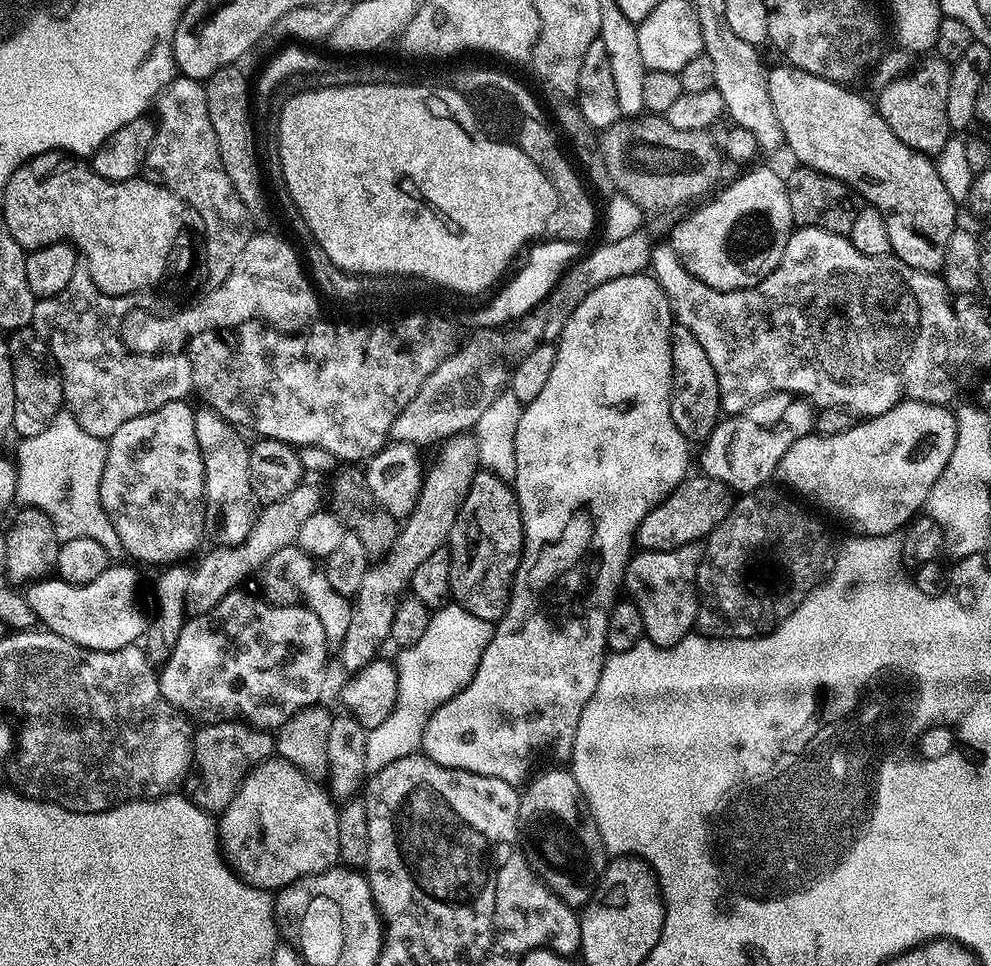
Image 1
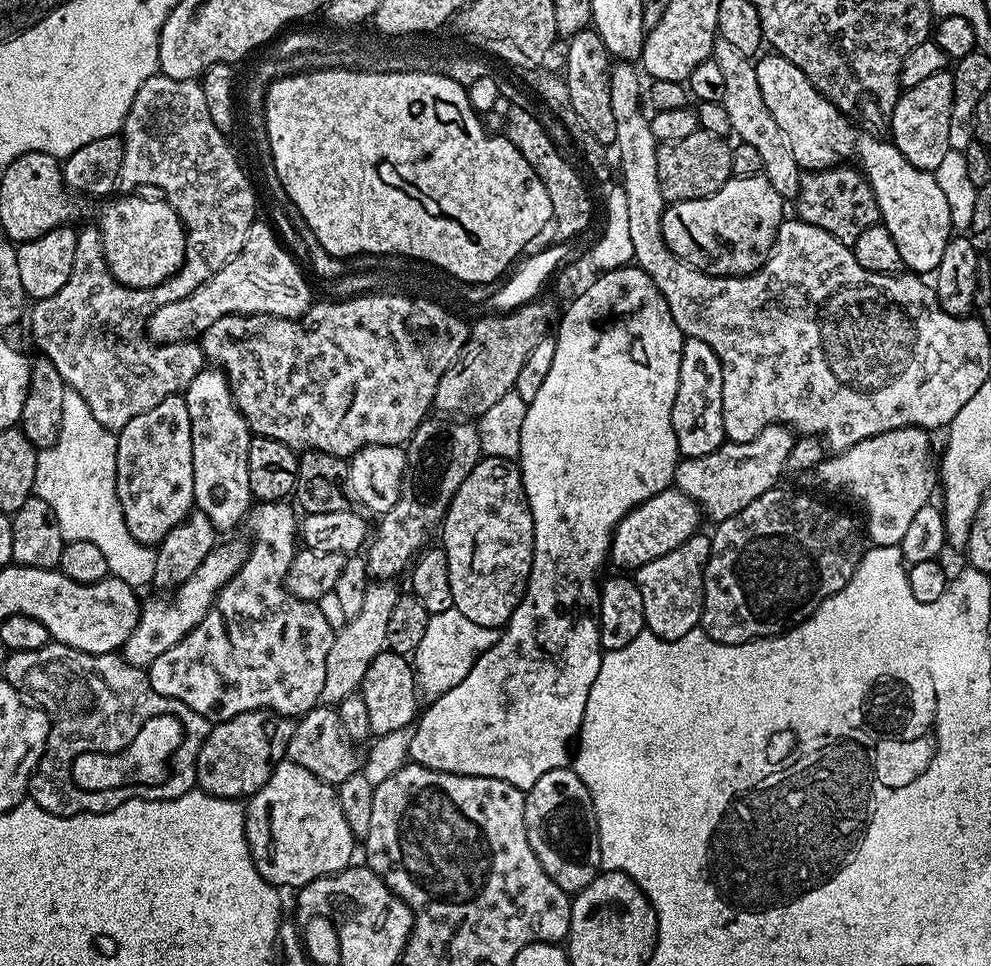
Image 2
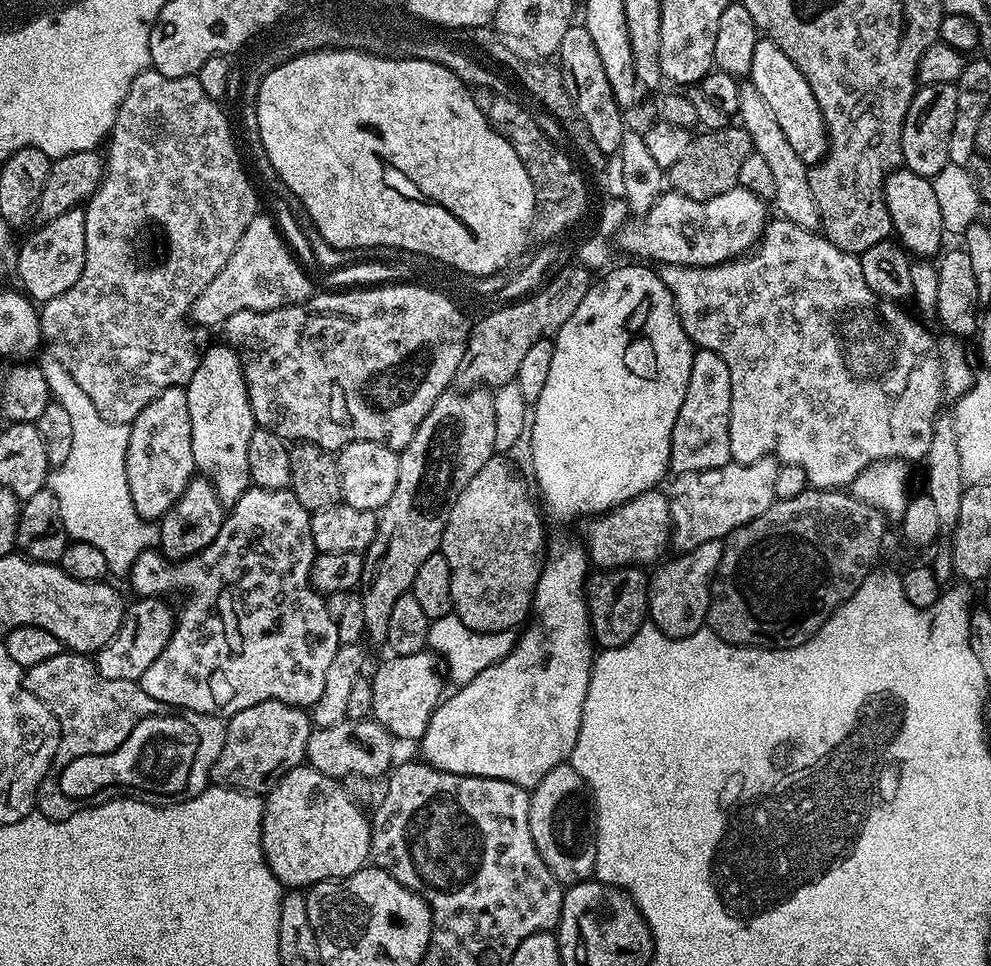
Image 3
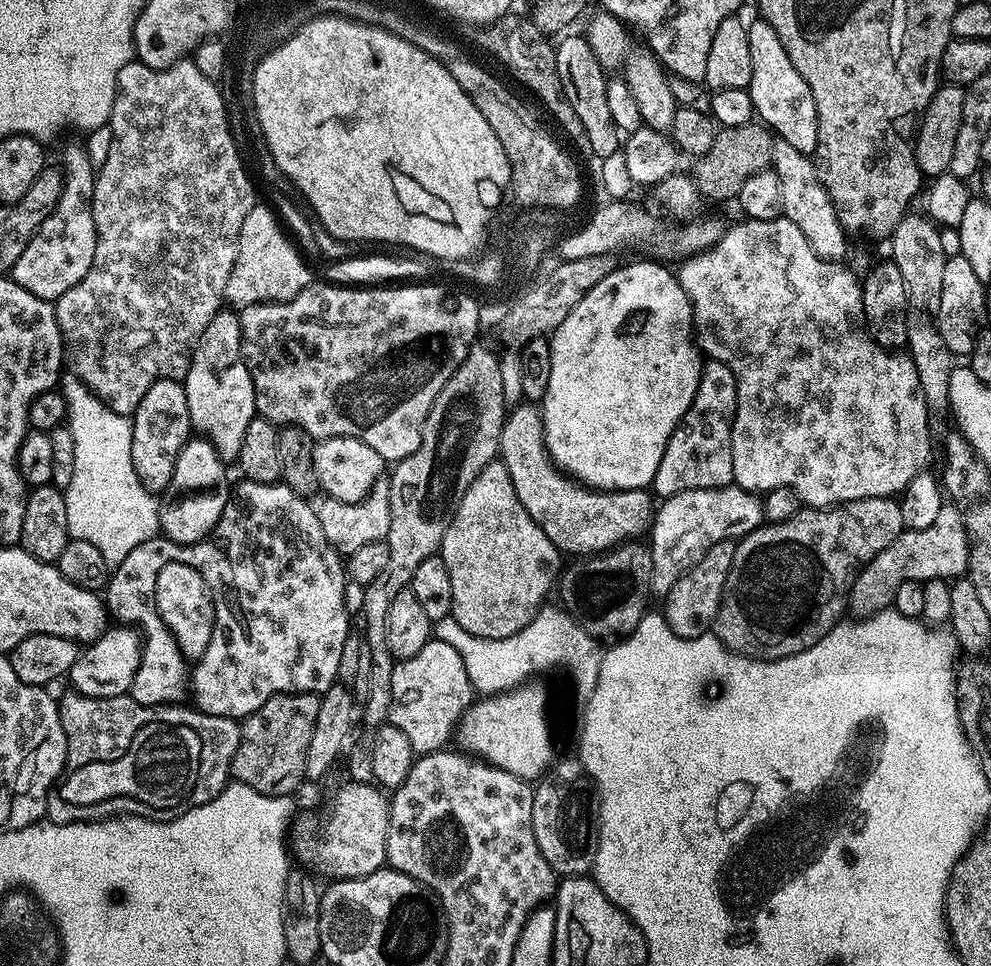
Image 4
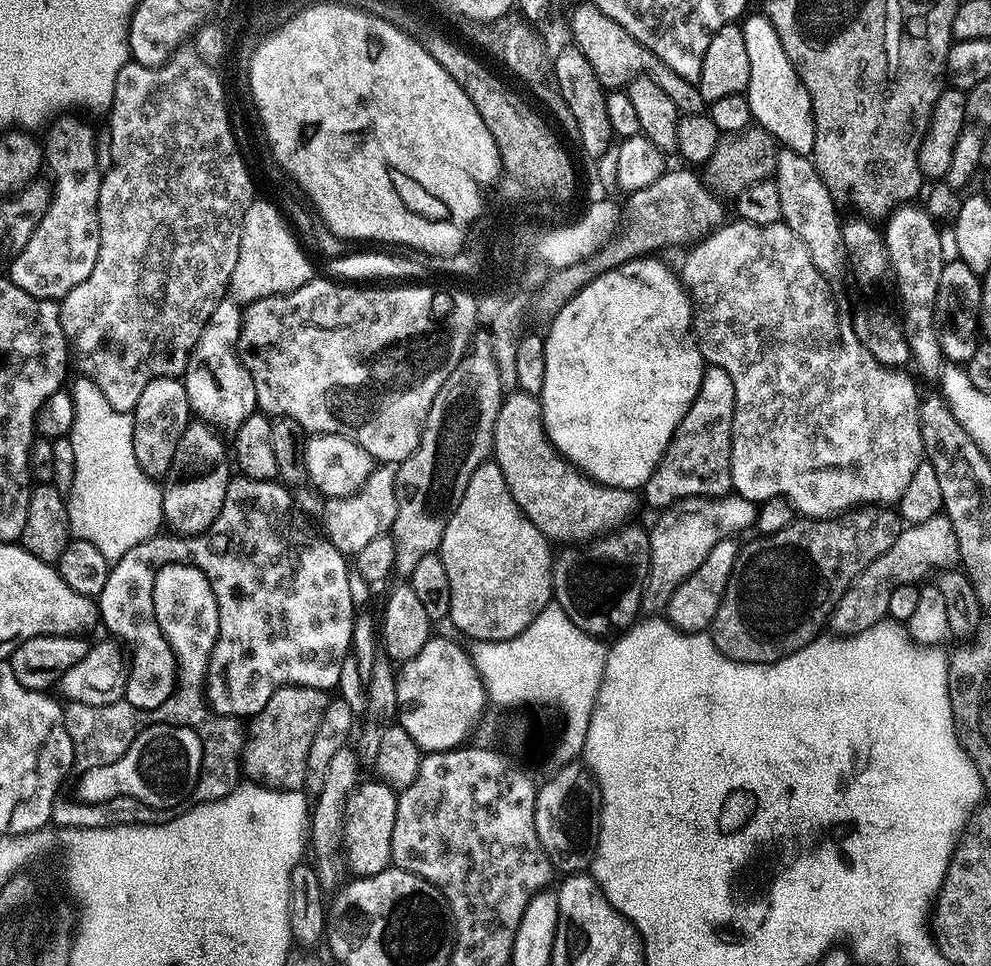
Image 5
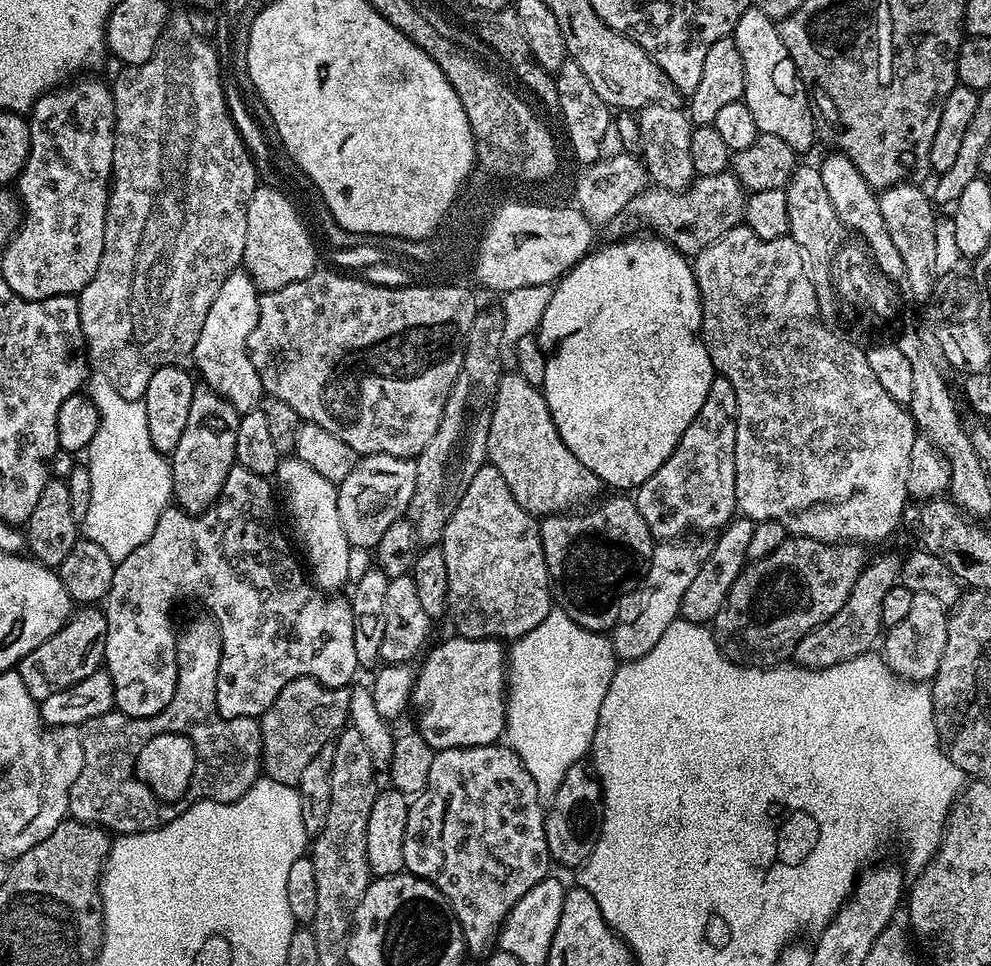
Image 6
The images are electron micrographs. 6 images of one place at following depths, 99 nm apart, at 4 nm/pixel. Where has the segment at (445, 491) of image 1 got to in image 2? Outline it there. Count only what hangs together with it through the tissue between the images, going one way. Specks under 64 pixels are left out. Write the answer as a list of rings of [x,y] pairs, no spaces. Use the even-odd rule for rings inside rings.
[[[373,579],[362,594],[362,610],[333,635],[330,654],[326,654],[326,682],[320,695],[325,705],[339,706],[342,698],[350,698],[350,694],[359,692],[362,678],[366,678],[366,670],[370,670],[370,662],[385,651],[388,642],[386,626],[390,623],[394,602],[402,595],[401,589],[394,585],[392,580]]]

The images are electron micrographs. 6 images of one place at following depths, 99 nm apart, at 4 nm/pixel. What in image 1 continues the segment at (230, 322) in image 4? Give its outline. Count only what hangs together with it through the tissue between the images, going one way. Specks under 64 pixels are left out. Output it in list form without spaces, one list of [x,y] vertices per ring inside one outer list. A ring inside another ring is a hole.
[[[200,406],[195,409],[194,434],[198,438],[198,450],[202,454],[202,466],[204,467],[204,526],[207,535],[212,536],[211,543],[237,544],[250,534],[250,526],[254,526],[258,511],[257,501],[252,495],[250,486],[250,447],[249,441],[244,441],[241,429],[228,420],[223,420],[213,408]]]

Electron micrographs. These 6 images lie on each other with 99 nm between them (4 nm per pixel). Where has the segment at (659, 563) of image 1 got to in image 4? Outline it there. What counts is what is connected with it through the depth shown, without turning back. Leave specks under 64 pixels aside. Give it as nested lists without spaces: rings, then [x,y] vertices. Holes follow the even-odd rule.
[[[723,540],[714,546],[692,567],[663,597],[662,615],[665,622],[674,630],[676,636],[689,640],[699,636],[709,635],[710,629],[715,625],[718,606],[722,598],[722,590],[726,586],[726,578],[730,574],[730,566],[734,562],[734,550],[736,544],[731,540]]]

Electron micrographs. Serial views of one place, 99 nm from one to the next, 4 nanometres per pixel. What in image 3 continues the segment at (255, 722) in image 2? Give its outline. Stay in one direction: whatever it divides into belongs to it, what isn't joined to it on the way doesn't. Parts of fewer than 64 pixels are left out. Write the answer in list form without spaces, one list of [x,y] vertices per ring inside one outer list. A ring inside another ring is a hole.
[[[281,700],[258,702],[238,710],[238,714],[227,717],[224,730],[222,754],[214,762],[211,779],[221,788],[239,788],[253,794],[267,794],[290,769],[299,768],[306,760],[306,746],[313,730],[312,717],[299,704],[287,704]]]

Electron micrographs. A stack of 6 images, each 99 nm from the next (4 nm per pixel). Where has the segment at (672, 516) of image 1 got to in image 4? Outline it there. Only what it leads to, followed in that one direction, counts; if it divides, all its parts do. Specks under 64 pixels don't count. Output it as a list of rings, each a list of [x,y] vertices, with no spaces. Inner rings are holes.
[[[521,402],[505,415],[502,434],[500,435],[499,459],[504,461],[506,470],[510,470],[510,478],[514,482],[514,494],[518,494],[518,502],[526,506],[526,514],[538,522],[542,534],[554,542],[554,546],[561,554],[568,552],[572,556],[591,558],[599,553],[608,552],[619,544],[636,542],[640,536],[652,527],[654,515],[654,496],[651,491],[642,488],[630,490],[593,490],[581,486],[577,481],[569,478],[563,471],[557,469],[548,455],[548,445],[544,442],[544,421],[539,407],[528,402]]]

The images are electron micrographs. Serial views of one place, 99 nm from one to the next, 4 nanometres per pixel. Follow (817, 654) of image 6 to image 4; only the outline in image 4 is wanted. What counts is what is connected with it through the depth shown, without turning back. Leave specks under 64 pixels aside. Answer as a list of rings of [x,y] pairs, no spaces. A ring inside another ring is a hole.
[[[945,503],[944,509],[938,514],[938,518],[934,518],[934,526],[926,526],[926,530],[914,530],[909,528],[904,531],[894,542],[890,542],[890,546],[886,546],[886,550],[882,550],[882,554],[878,554],[870,561],[865,568],[856,575],[856,581],[852,584],[852,595],[850,597],[851,607],[865,608],[865,613],[885,611],[892,604],[894,594],[898,590],[898,586],[902,586],[902,582],[910,582],[911,580],[947,580],[960,578],[969,571],[970,557],[970,533],[965,527],[962,519],[962,512],[955,508],[955,503]]]

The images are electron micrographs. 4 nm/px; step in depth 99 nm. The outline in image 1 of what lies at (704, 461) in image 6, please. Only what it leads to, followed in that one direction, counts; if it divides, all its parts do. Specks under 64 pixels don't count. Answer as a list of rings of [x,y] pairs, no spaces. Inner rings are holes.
[[[673,323],[672,325],[670,354],[673,360],[670,414],[674,426],[678,426],[678,430],[682,430],[682,434],[690,442],[708,440],[722,419],[720,391],[718,378],[714,374],[714,366],[710,358],[706,358],[706,350],[702,350],[698,338],[694,338],[694,334],[690,334],[690,330],[686,330],[686,326],[681,324]]]

